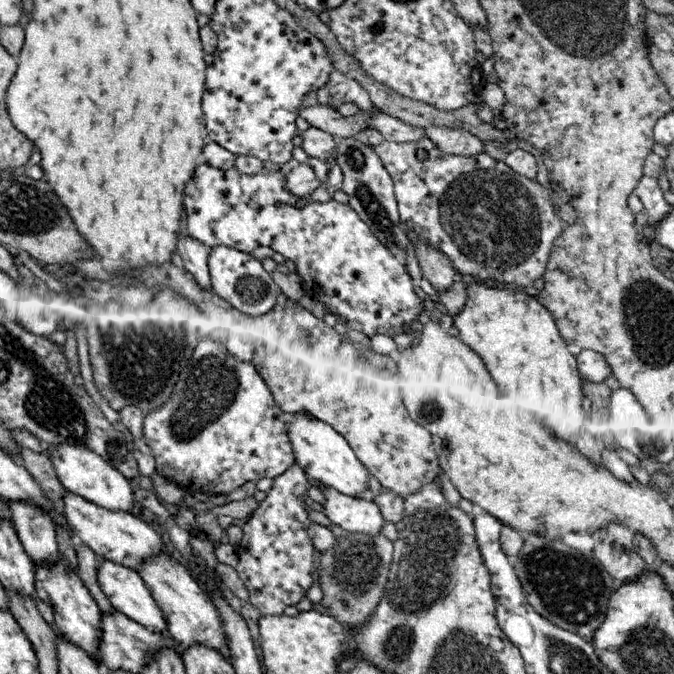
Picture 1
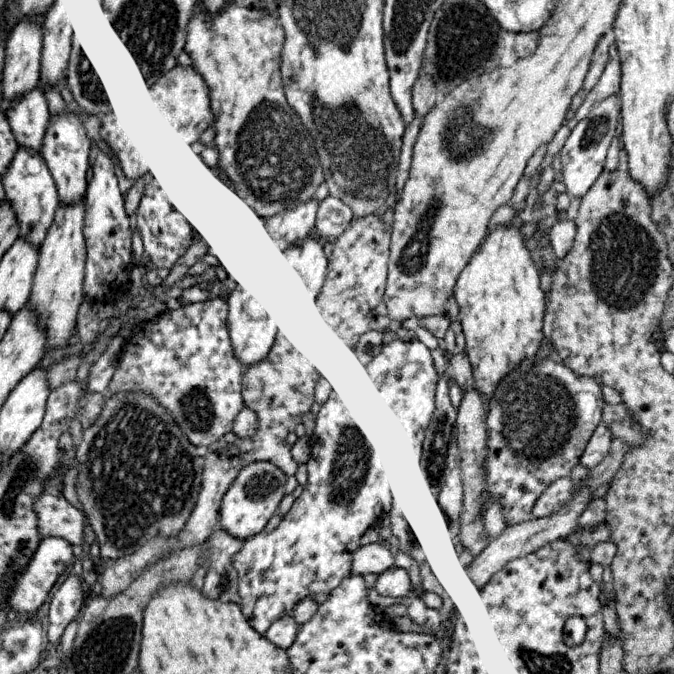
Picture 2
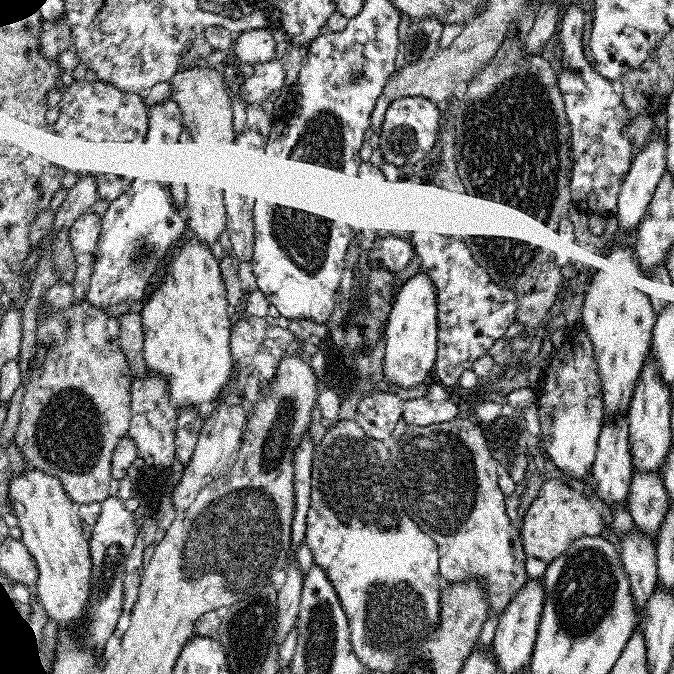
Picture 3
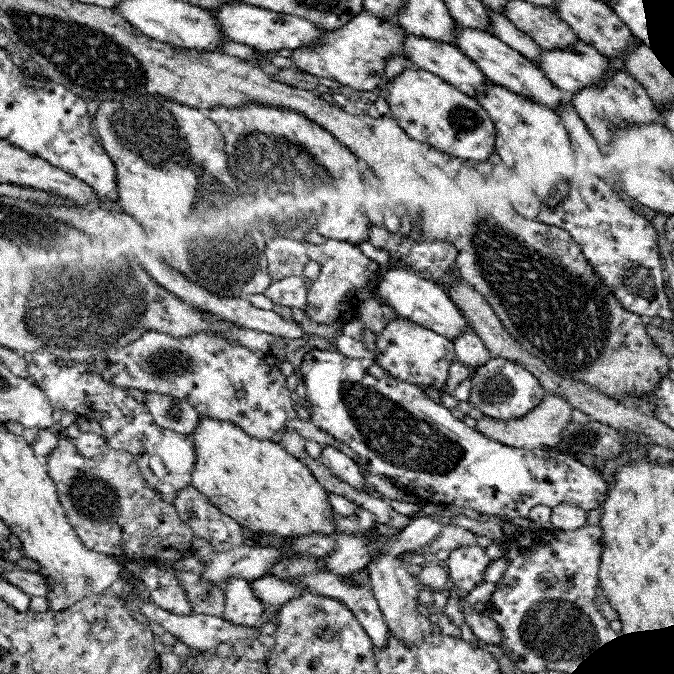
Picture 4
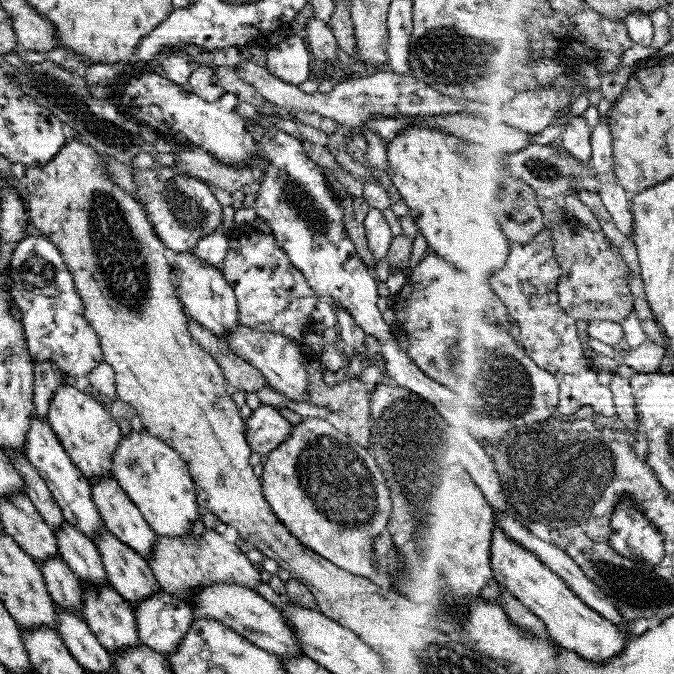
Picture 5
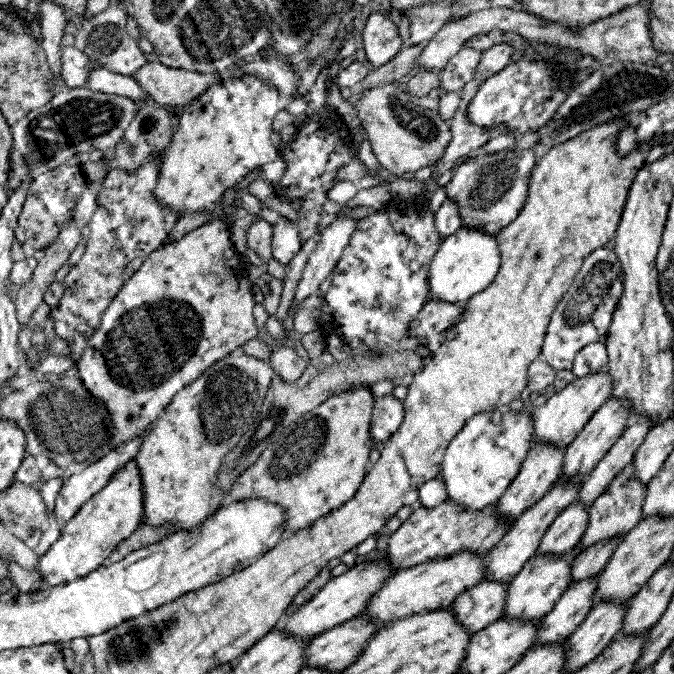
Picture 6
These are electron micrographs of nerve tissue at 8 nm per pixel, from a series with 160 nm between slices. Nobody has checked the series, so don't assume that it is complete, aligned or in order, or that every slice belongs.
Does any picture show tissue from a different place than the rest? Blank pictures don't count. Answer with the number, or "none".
none

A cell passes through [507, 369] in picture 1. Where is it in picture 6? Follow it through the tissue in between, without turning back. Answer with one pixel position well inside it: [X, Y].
[227, 132]

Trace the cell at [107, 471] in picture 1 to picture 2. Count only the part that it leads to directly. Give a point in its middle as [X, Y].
[18, 419]

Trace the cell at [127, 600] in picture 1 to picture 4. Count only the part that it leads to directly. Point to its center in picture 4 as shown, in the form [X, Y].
[580, 66]

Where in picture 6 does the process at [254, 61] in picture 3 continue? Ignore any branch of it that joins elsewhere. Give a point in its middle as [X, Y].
[381, 39]

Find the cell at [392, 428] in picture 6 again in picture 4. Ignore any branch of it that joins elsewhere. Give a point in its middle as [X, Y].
[347, 217]

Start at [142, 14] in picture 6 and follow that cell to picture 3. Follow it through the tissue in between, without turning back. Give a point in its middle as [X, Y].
[94, 117]

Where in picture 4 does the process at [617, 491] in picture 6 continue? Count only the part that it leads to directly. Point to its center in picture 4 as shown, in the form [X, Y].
[545, 27]

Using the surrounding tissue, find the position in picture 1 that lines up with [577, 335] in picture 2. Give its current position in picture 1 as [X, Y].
[567, 273]

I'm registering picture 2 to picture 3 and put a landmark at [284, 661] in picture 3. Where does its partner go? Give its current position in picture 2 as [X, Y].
[443, 1]

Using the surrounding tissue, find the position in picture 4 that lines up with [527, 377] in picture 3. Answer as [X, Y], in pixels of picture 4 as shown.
[424, 160]

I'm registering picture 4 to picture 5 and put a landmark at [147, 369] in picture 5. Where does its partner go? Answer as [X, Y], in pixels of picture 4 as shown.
[492, 231]

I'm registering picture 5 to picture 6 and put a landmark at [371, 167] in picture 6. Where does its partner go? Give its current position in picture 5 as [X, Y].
[287, 181]

